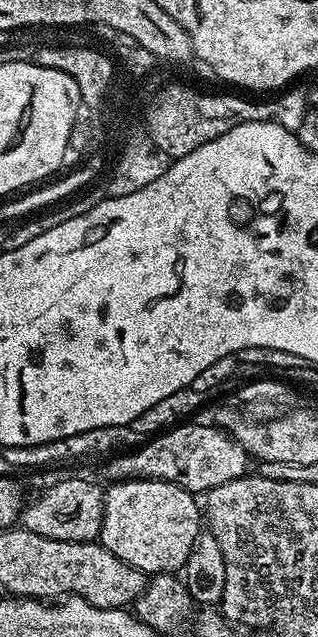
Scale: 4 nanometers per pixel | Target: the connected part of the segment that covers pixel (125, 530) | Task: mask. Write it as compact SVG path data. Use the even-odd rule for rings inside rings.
M152 478L116 481L106 487L103 495L103 523L98 541L113 552L117 560L125 560L125 564L137 568L142 574L154 576L182 571L201 531L201 506L195 502L198 502L196 495L181 489L176 482L158 482Z

